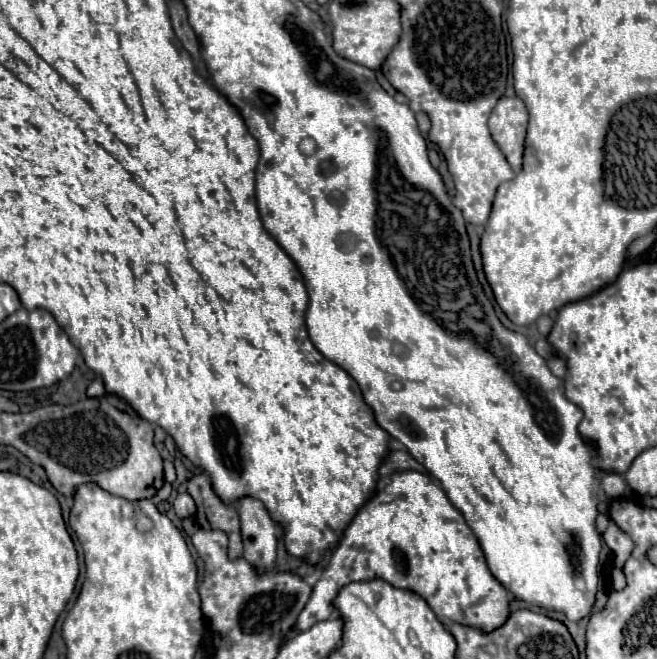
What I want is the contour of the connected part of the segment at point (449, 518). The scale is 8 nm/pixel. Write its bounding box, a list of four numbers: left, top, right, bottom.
[298,470,508,632]

